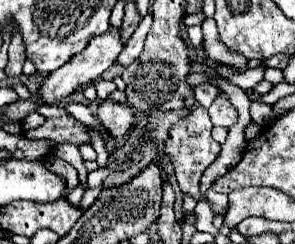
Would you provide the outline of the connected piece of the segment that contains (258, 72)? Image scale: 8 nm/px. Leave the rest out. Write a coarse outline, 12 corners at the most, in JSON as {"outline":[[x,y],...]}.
{"outline":[[218,63],[216,69],[231,83],[244,90],[264,79],[262,65],[246,73]]}

